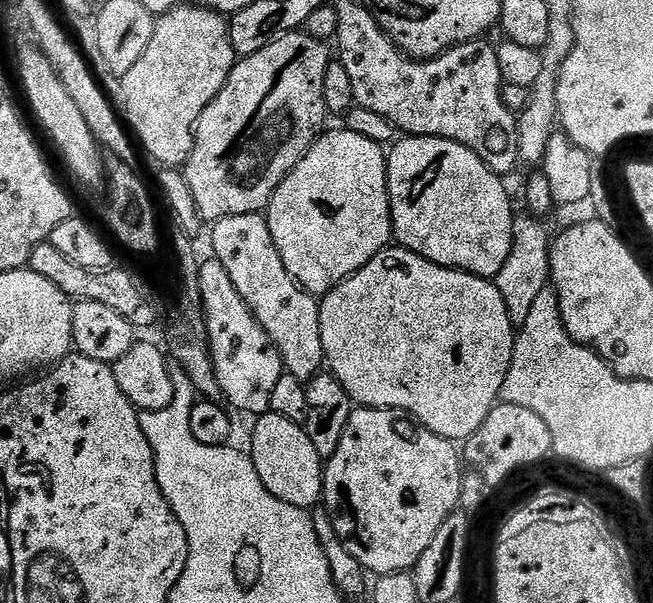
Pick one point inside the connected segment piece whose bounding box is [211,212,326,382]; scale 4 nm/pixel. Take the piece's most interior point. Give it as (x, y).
(290, 315)

